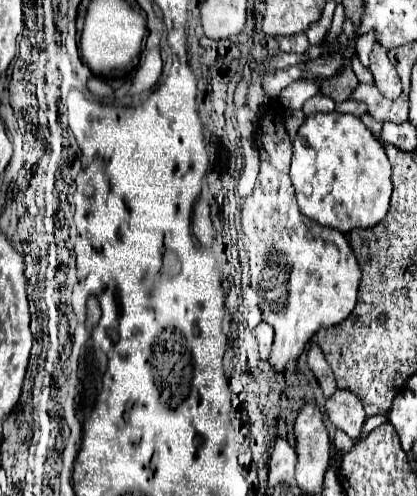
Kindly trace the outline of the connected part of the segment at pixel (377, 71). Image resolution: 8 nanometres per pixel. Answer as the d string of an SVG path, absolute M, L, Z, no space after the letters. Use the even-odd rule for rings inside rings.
M375 43L371 55L371 65L369 69L373 71L375 77L375 87L387 97L387 99L397 99L401 95L401 79L395 73L395 67L391 65L389 57L387 57L387 49L379 43Z

